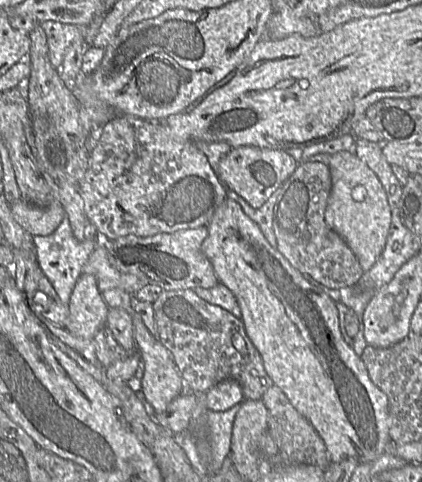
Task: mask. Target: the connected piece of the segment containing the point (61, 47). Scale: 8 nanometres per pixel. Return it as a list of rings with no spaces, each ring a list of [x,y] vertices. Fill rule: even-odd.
[[[50,20],[40,25],[47,36],[50,62],[54,68],[60,69],[67,50],[76,37],[79,37],[81,27]]]

